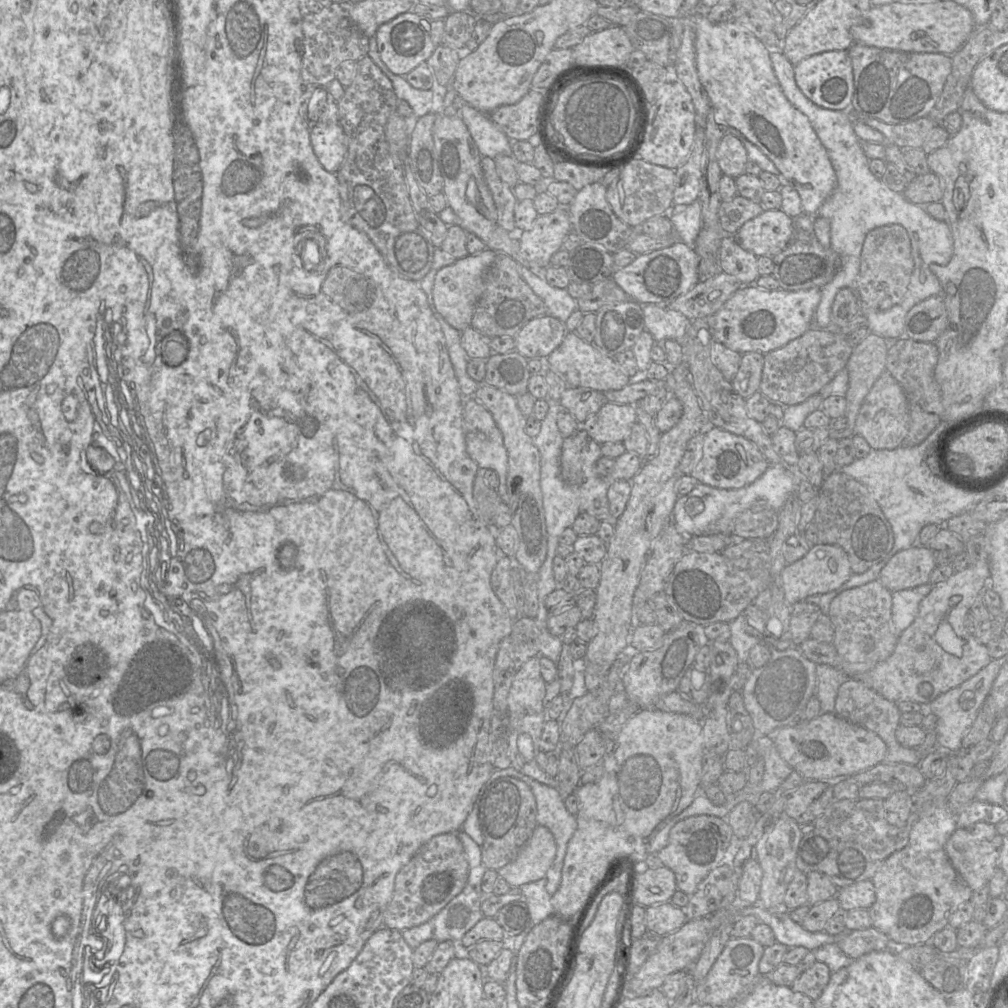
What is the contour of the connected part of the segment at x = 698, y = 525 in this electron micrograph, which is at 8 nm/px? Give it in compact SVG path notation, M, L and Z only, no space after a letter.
M781 463L769 465L759 478L740 489L722 489L698 482L692 491L678 497L672 512L672 523L679 533L686 536L731 534L733 520L744 511L779 511L796 493L799 477L803 476Z

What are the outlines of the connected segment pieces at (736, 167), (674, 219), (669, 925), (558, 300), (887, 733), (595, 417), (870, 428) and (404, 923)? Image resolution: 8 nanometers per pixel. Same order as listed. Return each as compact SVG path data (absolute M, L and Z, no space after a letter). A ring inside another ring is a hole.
M726 134L720 141L716 158L724 175L737 178L745 173L748 155L741 141L731 134Z
M699 198L688 205L672 206L669 210L669 219L679 241L693 247L702 228Z
M670 901L646 908L647 930L660 936L679 930L687 921L684 909Z
M518 263L518 271L526 283L538 295L547 307L547 314L565 323L571 314L578 309L574 299L566 288L553 287L531 270Z
M847 678L839 687L835 703L835 713L839 717L860 725L875 732L881 737L887 746L886 756L883 762L886 763L907 763L919 766L923 759L922 753L917 748L902 746L896 740L896 730L900 726L901 711L895 702L889 701L875 690L866 686L863 682Z
M607 401L581 427L599 444L623 442L637 422L633 404L620 404Z
M886 370L865 397L855 422L855 434L866 439L873 450L900 447L909 431L909 406L906 394L897 380Z
M456 833L437 835L423 844L397 873L394 890L383 916L383 926L404 931L440 912L465 887L469 864Z

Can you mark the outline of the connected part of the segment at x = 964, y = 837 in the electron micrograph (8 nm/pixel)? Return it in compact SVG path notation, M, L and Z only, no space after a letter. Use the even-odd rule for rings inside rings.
M957 828L945 845L953 868L972 891L988 885L999 867L999 850L991 841L977 838L966 828Z

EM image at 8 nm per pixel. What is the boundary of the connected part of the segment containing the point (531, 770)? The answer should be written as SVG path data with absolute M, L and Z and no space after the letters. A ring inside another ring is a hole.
M534 656L527 660L516 673L508 695L508 744L511 766L518 772L551 788L558 788L556 778L549 777L537 763L540 753L540 739L544 724L547 720L543 707L543 699L546 693L546 682L542 678L540 670L540 656Z

